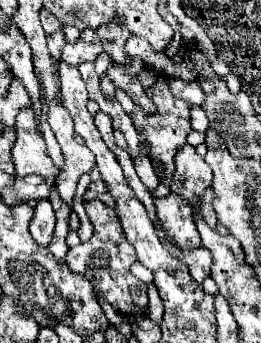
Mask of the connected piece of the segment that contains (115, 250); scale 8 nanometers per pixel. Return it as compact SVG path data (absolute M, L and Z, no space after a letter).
M92 199L86 203L86 215L94 225L94 235L88 241L80 243L78 247L72 247L66 255L66 263L68 263L70 271L80 273L88 279L96 279L98 289L102 291L104 299L118 313L124 313L124 315L148 313L148 295L146 295L148 289L144 289L146 285L130 273L130 265L136 261L134 247L124 237L124 231L120 227L118 219L116 217L110 219L110 211L106 211L102 207L108 207L108 205L104 205L100 199Z

